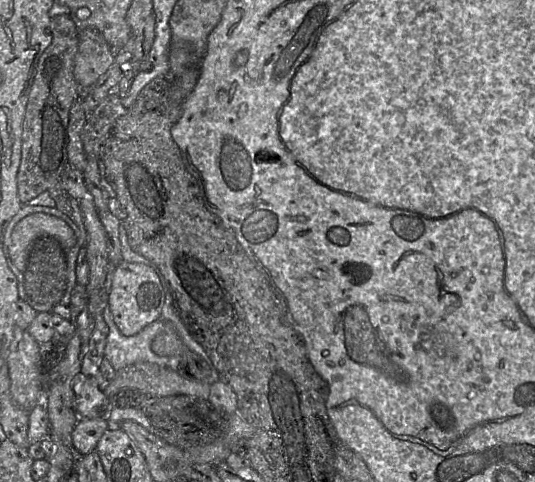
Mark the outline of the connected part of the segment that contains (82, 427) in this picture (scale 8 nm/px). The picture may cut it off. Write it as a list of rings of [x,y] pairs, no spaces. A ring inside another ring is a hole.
[[[105,417],[80,419],[71,435],[72,447],[78,455],[86,455],[95,450],[102,435],[109,429]]]

